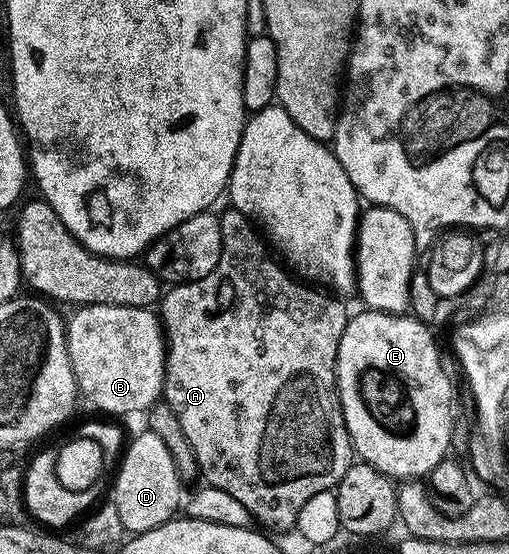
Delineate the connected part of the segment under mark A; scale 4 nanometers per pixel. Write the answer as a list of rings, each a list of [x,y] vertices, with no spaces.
[[[229,206],[227,210],[219,212],[218,215],[222,233],[222,257],[218,265],[214,265],[214,269],[198,281],[169,286],[159,300],[158,315],[162,320],[167,342],[167,363],[162,399],[163,402],[168,403],[170,409],[178,417],[179,424],[182,425],[186,441],[189,442],[193,457],[196,458],[197,472],[201,476],[204,474],[203,482],[210,487],[226,489],[230,497],[235,497],[241,505],[246,505],[253,520],[257,524],[261,523],[259,524],[261,528],[269,527],[269,529],[264,528],[269,532],[288,531],[291,527],[293,530],[297,526],[298,513],[302,513],[302,505],[306,505],[308,499],[315,499],[318,493],[333,490],[346,473],[346,469],[354,462],[352,442],[340,408],[340,394],[336,392],[338,343],[342,341],[342,333],[348,324],[350,311],[344,308],[344,303],[340,300],[343,298],[332,293],[323,295],[322,292],[315,291],[312,288],[315,286],[293,277],[279,262],[276,264],[272,260],[273,252],[266,246],[265,240],[259,234],[256,236],[252,232],[253,220],[234,206]]]

